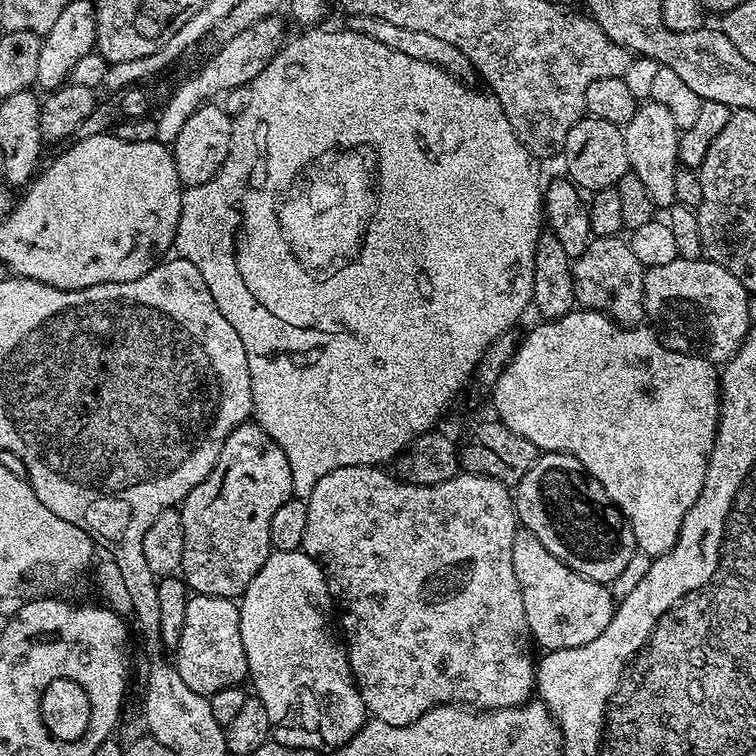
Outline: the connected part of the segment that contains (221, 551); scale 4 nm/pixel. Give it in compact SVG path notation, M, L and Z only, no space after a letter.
M245 422L239 424L236 429L226 438L226 442L220 451L218 462L214 466L214 470L210 470L210 474L202 482L198 482L198 486L194 486L194 490L190 490L190 494L179 505L178 511L182 518L182 562L180 563L180 572L185 584L193 593L202 596L221 596L227 600L240 598L247 589L248 583L258 574L258 570L262 569L263 563L266 562L268 555L274 549L270 542L270 518L274 518L274 514L278 511L278 506L282 506L282 502L293 499L292 495L292 479L290 478L290 462L286 462L286 454L282 454L282 450L276 443L269 438L266 430L262 430L259 424L255 422Z

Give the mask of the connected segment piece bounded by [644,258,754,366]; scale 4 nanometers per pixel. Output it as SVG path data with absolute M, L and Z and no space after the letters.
M701 258L699 260L679 259L666 262L666 266L654 266L645 271L644 277L648 279L648 302L644 308L656 308L664 296L688 296L688 300L696 300L704 312L708 312L708 324L712 324L712 363L717 366L727 364L742 346L748 333L748 327L753 324L752 308L748 305L750 294L730 274L728 268L718 266L714 261Z

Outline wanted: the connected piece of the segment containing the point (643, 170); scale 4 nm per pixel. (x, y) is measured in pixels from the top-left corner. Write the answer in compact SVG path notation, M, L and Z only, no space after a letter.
M644 102L637 107L634 118L623 125L626 138L626 158L631 172L638 174L638 179L646 186L650 198L656 203L657 209L667 210L677 203L674 194L674 178L680 164L678 158L678 142L681 128L674 126L674 117L666 106Z

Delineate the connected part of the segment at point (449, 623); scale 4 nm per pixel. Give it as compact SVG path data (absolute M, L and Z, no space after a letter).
M367 464L342 466L318 478L312 492L306 497L306 534L302 545L303 552L315 557L324 572L329 594L338 609L339 627L344 627L342 636L346 641L349 666L352 668L357 689L361 692L362 702L367 708L367 715L390 726L406 726L440 704L459 704L477 710L491 710L513 708L533 699L536 664L526 646L528 623L522 606L522 590L514 574L514 538L518 531L518 521L514 496L509 485L489 476L475 474L461 474L450 478L450 482L438 482L434 486L404 484L395 475L388 473L387 476L384 471L383 467Z

